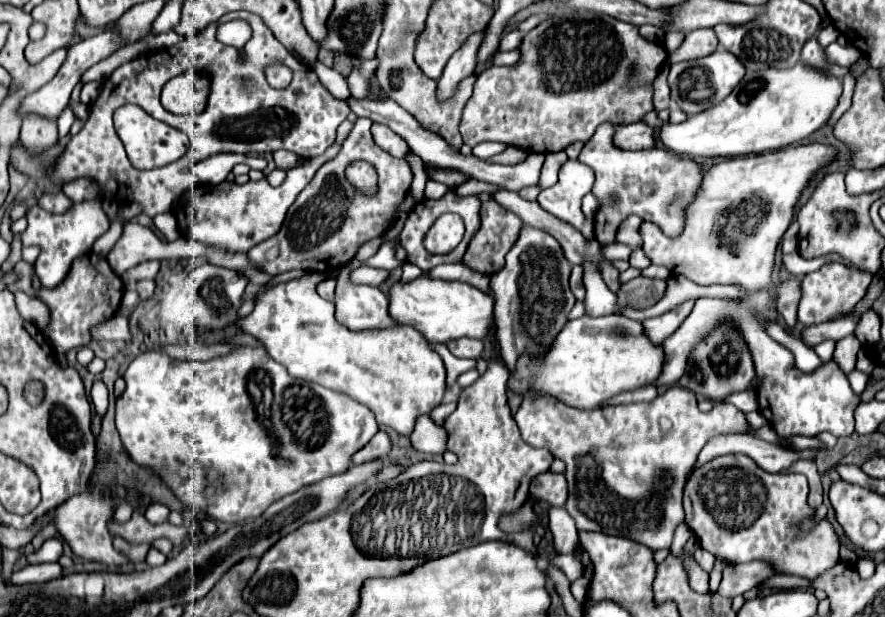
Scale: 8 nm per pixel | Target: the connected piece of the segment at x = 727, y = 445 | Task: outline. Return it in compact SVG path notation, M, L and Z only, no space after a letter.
M721 435L717 439L711 439L701 449L693 469L699 469L711 459L727 453L749 455L757 465L761 465L761 469L769 473L779 473L783 469L789 469L799 459L815 461L815 449L783 449L777 443L769 443L751 435L727 435L727 437Z

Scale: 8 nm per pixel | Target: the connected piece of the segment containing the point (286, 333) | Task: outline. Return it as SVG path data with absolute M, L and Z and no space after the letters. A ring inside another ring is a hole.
M311 273L259 293L255 297L253 313L239 319L237 325L245 333L259 339L265 345L267 353L277 363L285 365L293 377L315 381L327 389L345 393L357 403L367 405L373 411L379 425L391 427L399 435L409 435L409 431L413 431L415 417L431 411L443 401L443 395L447 391L447 371L443 359L429 347L425 337L413 331L413 327L401 325L397 327L397 331L361 331L361 335L345 331L345 327L341 327L333 319L333 303L321 299L317 293L317 285L325 277L327 275Z

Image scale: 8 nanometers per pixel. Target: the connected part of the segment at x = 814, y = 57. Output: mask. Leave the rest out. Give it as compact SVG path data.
M817 31L811 39L805 41L805 45L803 45L803 49L801 49L801 61L803 61L803 63L813 63L815 67L827 69L827 71L831 71L831 73L835 73L835 75L839 75L839 77L843 77L845 73L849 73L849 67L841 67L841 65L831 63L831 61L827 59L825 47L819 45L817 35L819 35L819 31Z

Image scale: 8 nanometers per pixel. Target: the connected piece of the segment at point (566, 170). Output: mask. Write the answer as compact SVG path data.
M567 161L559 171L557 185L543 189L537 197L539 205L557 215L559 219L565 219L569 225L577 227L585 237L595 237L595 223L587 219L581 211L581 199L591 191L595 181L595 175L589 167L585 167L579 161Z

